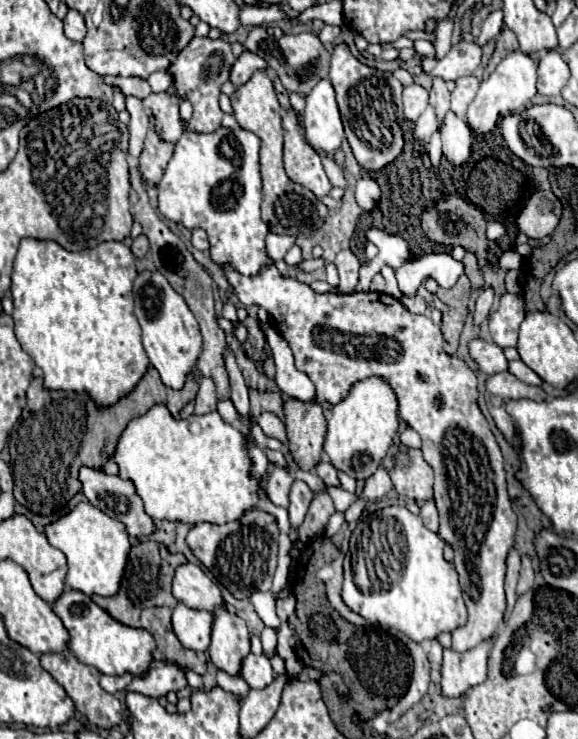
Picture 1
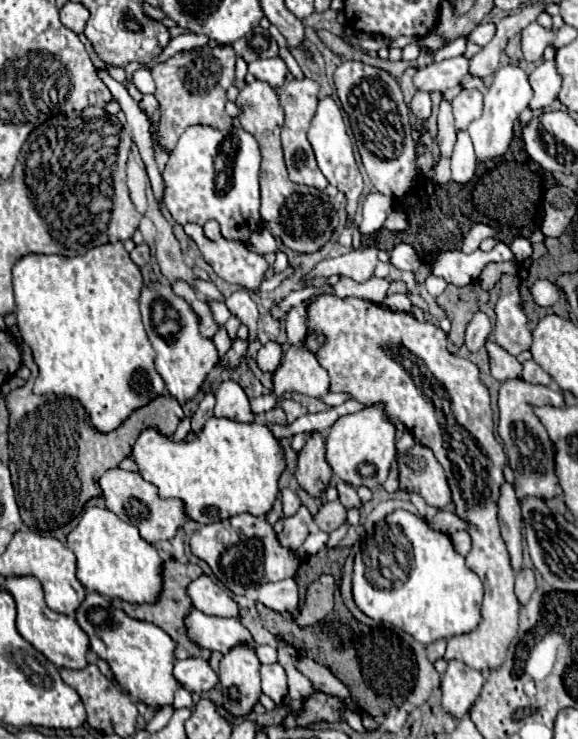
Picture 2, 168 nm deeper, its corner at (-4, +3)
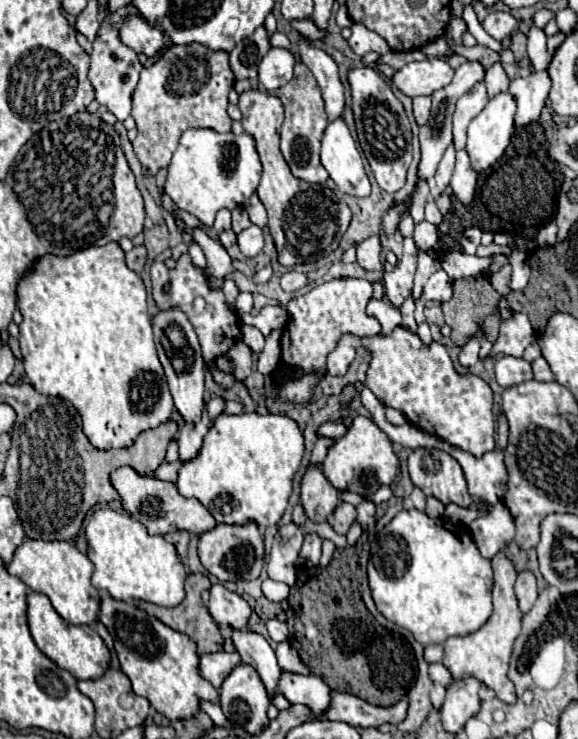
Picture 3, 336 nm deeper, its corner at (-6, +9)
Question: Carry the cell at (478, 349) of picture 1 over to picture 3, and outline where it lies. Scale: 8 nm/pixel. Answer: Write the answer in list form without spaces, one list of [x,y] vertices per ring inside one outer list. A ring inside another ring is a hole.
[[[502,357],[494,363],[496,369],[496,381],[506,389],[510,385],[518,385],[522,381],[532,379],[532,367],[528,361],[518,357]]]

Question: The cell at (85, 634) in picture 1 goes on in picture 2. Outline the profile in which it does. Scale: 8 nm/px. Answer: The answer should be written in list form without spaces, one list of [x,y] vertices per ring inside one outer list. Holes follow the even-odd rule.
[[[86,593],[84,601],[74,613],[74,619],[90,637],[90,651],[110,665],[116,681],[134,701],[142,701],[152,707],[172,703],[174,691],[180,687],[180,683],[172,677],[176,645],[168,633],[154,623],[132,619],[124,611],[114,609],[110,599],[100,593]]]

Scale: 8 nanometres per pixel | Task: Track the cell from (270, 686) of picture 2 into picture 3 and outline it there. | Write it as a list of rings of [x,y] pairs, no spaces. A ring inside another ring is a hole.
[[[284,671],[278,689],[292,705],[306,705],[316,717],[330,707],[332,689],[316,675],[294,675]]]

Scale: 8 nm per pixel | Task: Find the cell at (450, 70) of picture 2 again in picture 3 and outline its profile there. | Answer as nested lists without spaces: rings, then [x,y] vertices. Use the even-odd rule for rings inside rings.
[[[424,59],[414,61],[398,69],[390,83],[394,83],[404,95],[418,97],[430,95],[436,89],[446,87],[454,77],[454,69],[448,65],[446,59]]]

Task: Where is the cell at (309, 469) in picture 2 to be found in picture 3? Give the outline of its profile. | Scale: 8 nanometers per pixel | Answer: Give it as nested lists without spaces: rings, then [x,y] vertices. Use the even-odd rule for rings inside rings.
[[[308,467],[302,479],[302,507],[314,523],[324,523],[338,507],[338,491],[326,481],[320,467]]]

